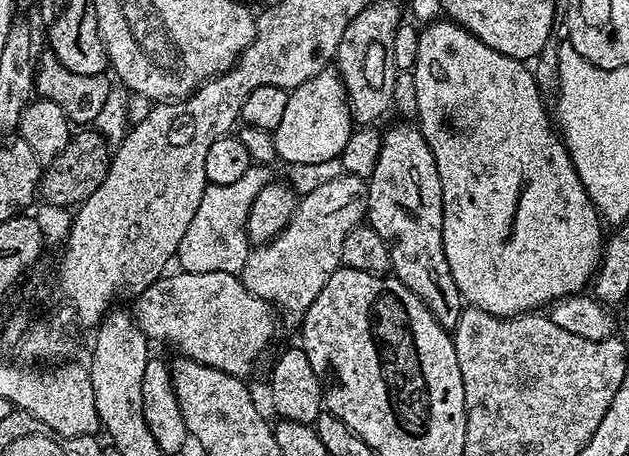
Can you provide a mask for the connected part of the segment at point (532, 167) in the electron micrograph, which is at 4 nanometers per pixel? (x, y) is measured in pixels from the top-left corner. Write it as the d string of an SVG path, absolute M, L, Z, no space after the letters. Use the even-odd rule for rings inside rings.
M439 18L427 23L419 31L420 50L416 50L416 62L412 69L414 76L414 104L418 107L418 120L424 138L436 158L436 170L440 174L442 187L442 209L444 210L444 254L448 258L448 270L452 270L452 278L456 278L456 286L460 290L463 301L469 307L479 308L493 316L516 316L530 314L542 310L551 302L564 296L572 296L583 291L582 288L593 281L599 264L602 263L604 247L603 225L600 223L598 209L590 201L590 195L580 182L580 174L570 157L570 151L555 125L552 116L546 113L546 104L542 101L542 92L529 72L527 65L516 58L508 58L508 54L500 54L500 50L492 50L492 46L484 46L480 38L476 38L468 30L455 24L449 18Z

